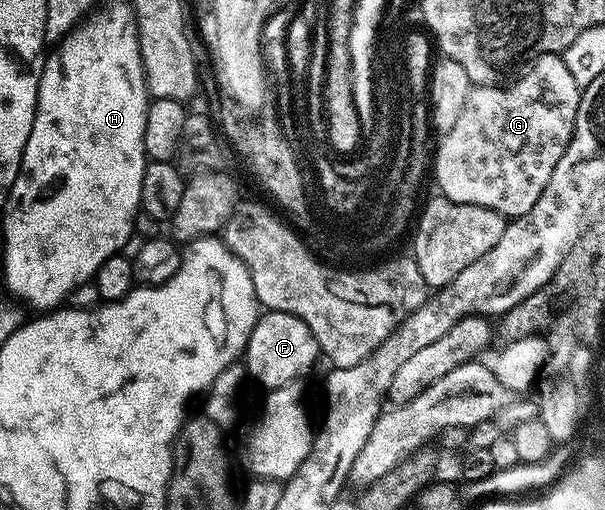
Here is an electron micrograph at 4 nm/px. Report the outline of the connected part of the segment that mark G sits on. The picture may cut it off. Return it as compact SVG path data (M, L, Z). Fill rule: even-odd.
M542 53L529 65L532 66L509 89L503 89L500 83L472 88L466 107L462 107L462 115L458 115L454 127L439 138L440 146L434 149L434 171L436 167L436 181L443 196L458 203L493 209L511 219L526 215L542 195L554 165L571 141L582 87L574 83L574 75L570 75L570 67L566 67L563 56Z

